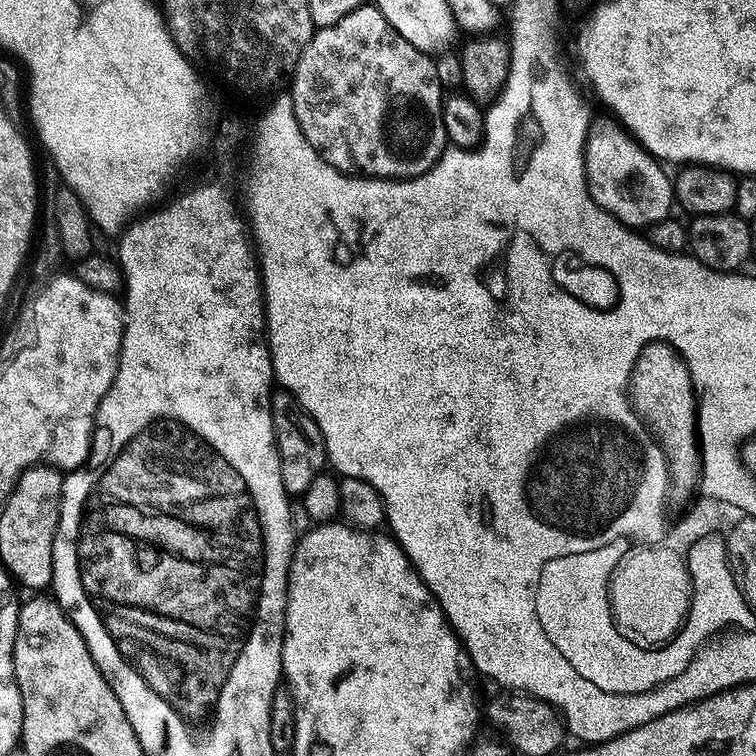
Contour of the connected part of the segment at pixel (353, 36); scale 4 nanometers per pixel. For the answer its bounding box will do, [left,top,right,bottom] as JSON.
[290,6,448,180]

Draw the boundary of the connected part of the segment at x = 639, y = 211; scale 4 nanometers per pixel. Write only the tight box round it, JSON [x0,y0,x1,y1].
[584,118,674,230]

